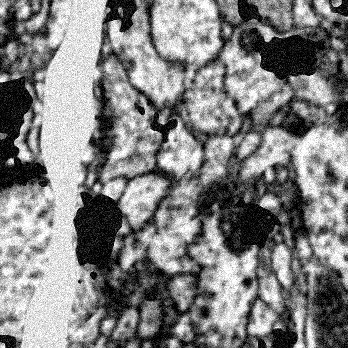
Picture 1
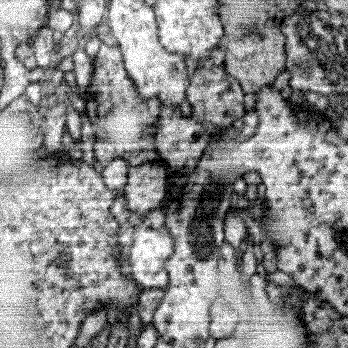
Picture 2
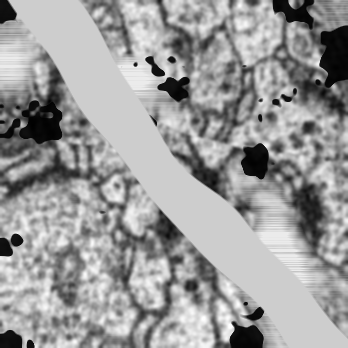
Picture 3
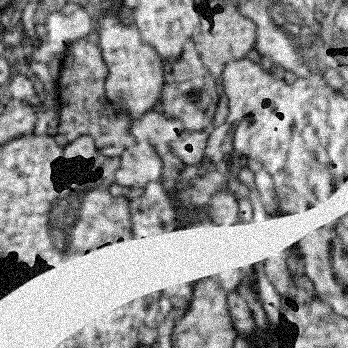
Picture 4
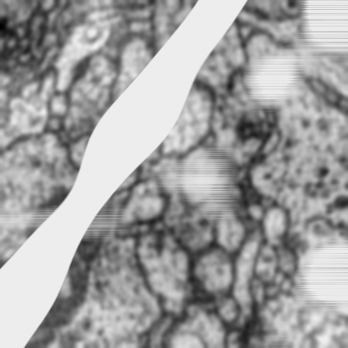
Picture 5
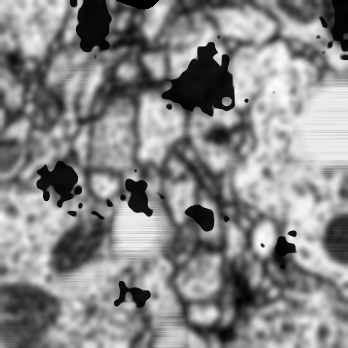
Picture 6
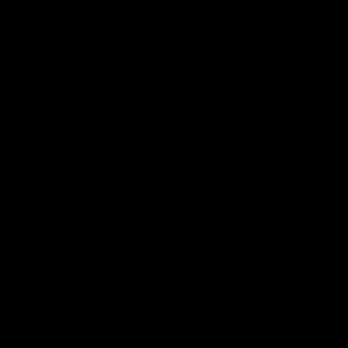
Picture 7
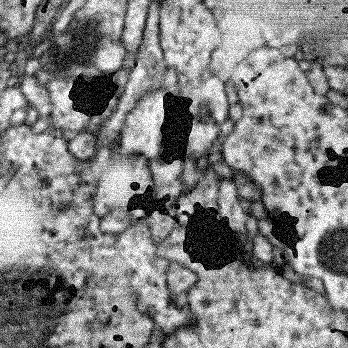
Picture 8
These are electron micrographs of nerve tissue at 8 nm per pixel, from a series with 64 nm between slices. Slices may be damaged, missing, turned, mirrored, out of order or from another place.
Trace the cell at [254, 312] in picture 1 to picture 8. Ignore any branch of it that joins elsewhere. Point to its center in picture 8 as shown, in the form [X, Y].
[180, 281]

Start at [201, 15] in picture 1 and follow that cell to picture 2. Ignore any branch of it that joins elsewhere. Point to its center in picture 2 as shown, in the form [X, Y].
[189, 22]

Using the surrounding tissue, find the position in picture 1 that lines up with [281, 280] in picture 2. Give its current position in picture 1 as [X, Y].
[314, 272]

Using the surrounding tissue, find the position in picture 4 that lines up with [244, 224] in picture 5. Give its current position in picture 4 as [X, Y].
[235, 192]

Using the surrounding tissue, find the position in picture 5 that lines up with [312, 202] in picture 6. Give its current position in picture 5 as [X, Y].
[327, 232]

